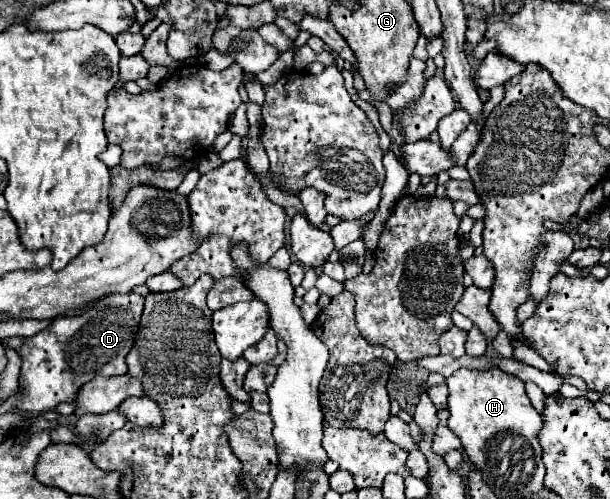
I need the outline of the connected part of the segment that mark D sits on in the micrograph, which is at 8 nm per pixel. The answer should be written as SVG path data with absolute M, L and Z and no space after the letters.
M136 292L128 294L106 294L104 298L96 300L92 308L78 316L58 316L50 322L48 328L38 332L32 338L24 338L22 348L18 354L22 356L22 370L20 370L20 382L24 386L24 398L18 402L16 408L26 412L48 412L54 410L60 402L72 402L78 394L78 390L90 382L96 374L102 376L122 376L126 374L126 354L132 348L134 332L140 322L140 314L144 308L144 296Z

